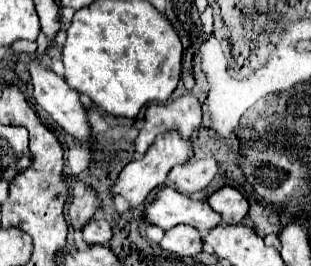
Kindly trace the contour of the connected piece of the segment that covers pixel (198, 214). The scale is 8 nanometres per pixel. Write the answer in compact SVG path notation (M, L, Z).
M162 188L156 200L146 206L144 216L150 224L156 224L164 230L170 230L178 224L190 224L204 236L222 222L222 216L214 212L208 202L192 200L172 188Z

